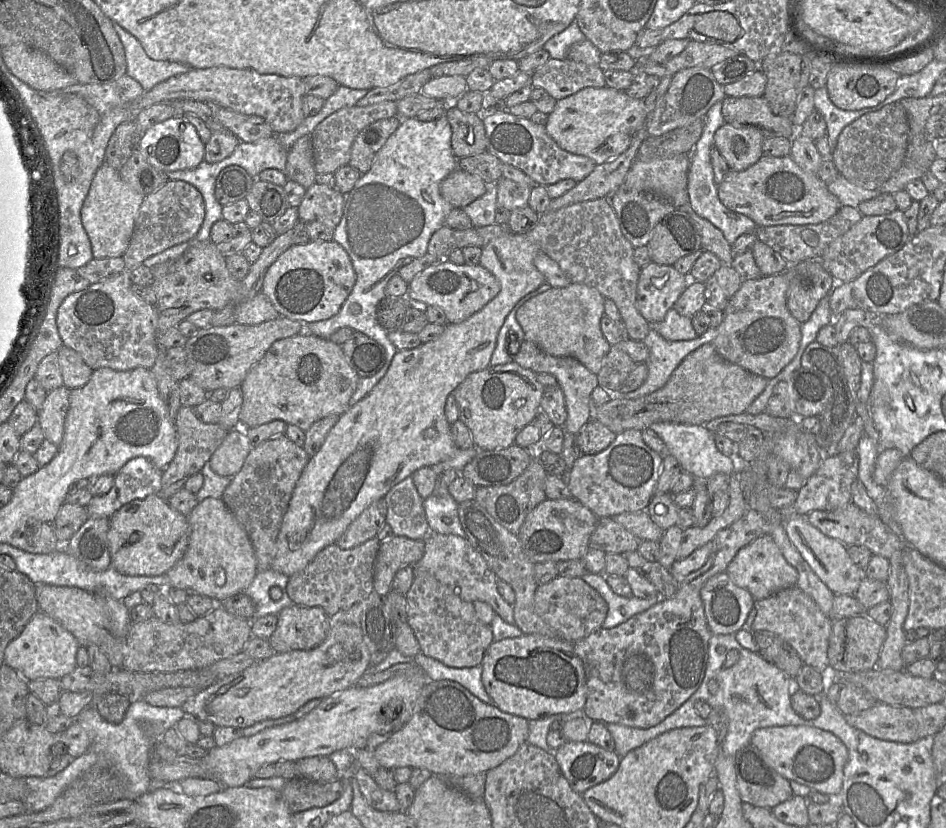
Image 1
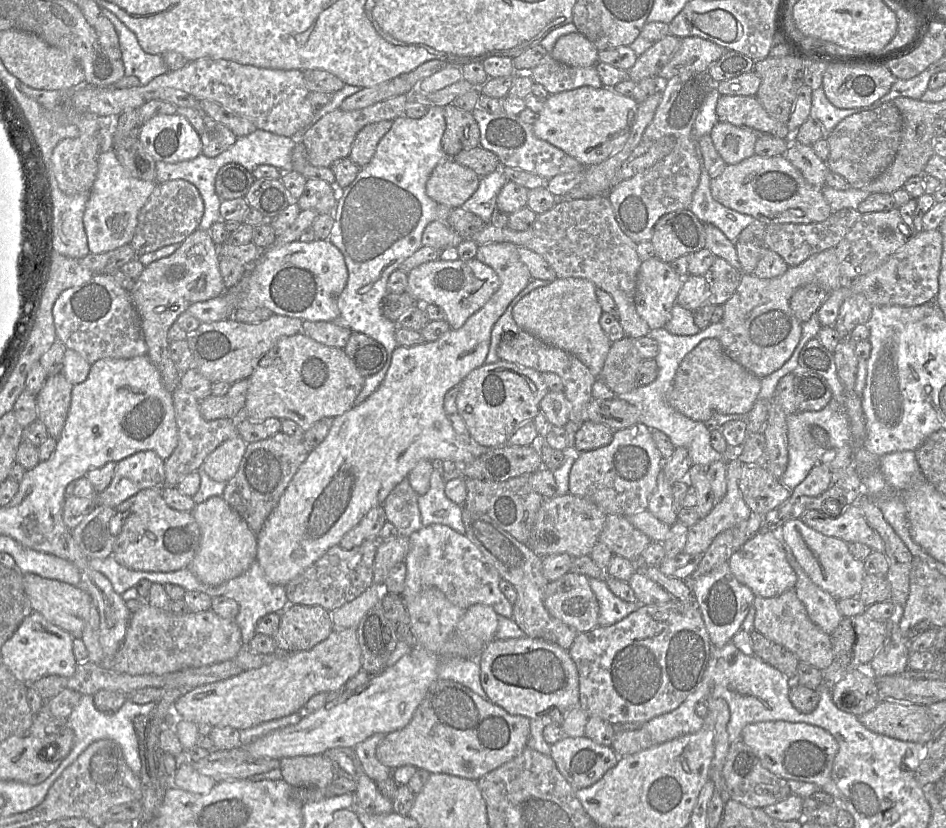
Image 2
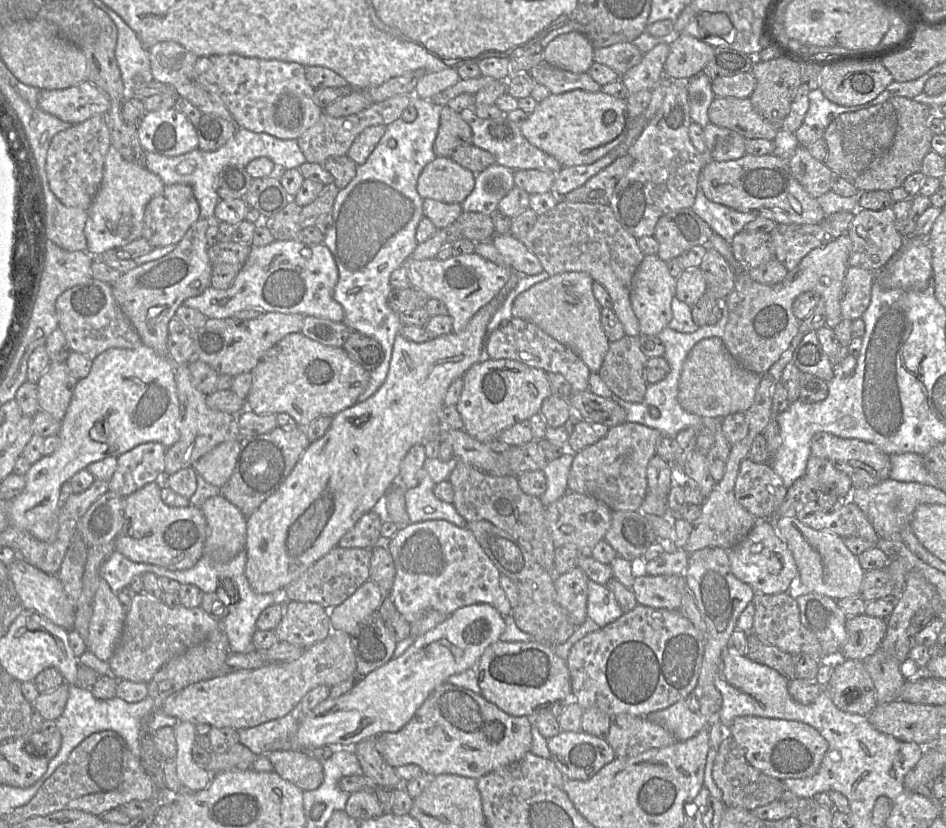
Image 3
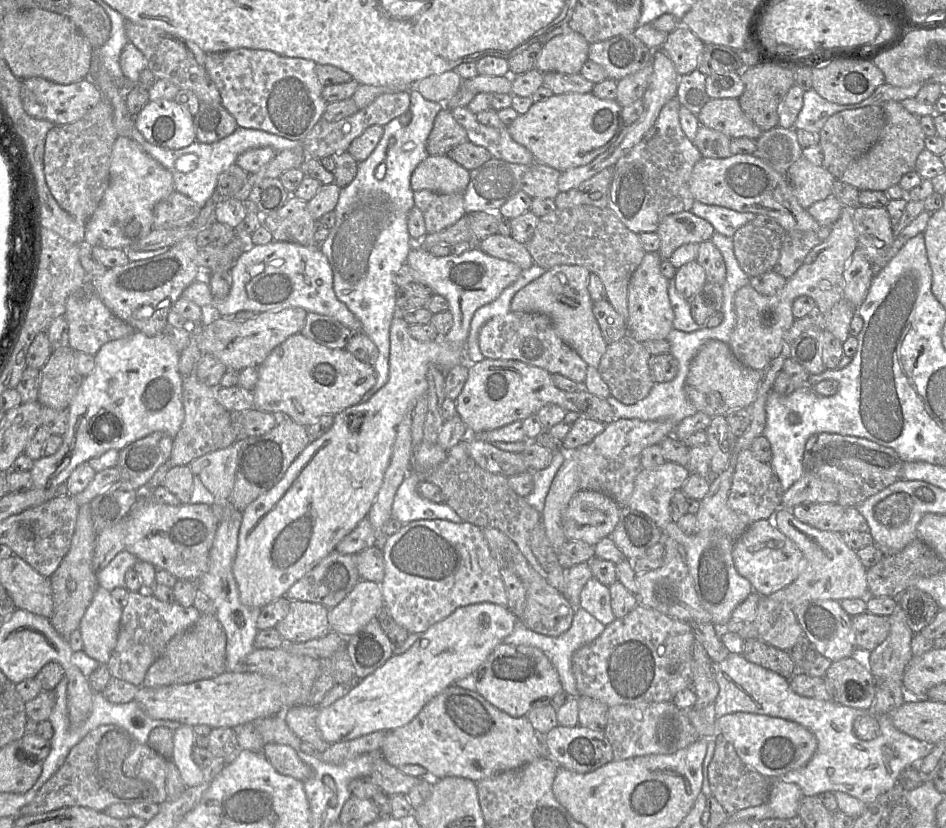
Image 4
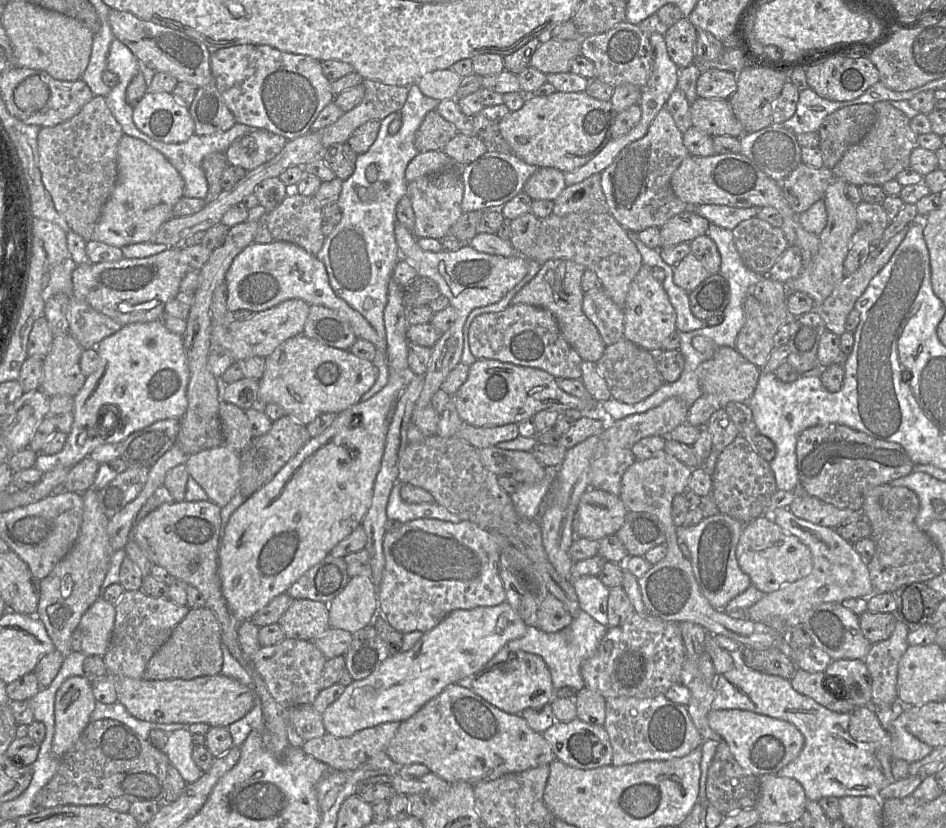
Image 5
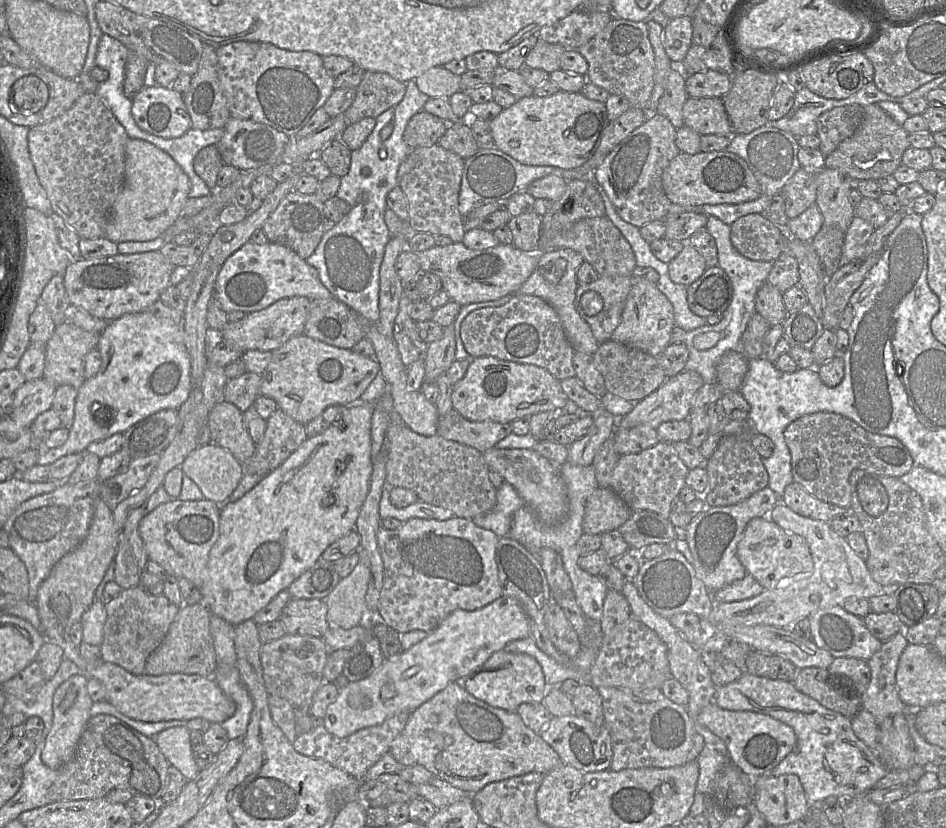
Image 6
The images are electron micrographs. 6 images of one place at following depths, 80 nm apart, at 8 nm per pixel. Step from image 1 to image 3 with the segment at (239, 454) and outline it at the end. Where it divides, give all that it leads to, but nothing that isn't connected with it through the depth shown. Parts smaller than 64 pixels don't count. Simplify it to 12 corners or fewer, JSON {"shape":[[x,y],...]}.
{"shape":[[239,439],[203,455],[193,468],[222,488],[234,471]]}

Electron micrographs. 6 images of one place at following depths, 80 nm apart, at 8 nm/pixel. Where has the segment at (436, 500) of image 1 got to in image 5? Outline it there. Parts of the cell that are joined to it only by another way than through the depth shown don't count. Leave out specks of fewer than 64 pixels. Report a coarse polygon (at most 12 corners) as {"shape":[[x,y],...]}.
{"shape":[[403,483],[390,492],[386,515],[406,523],[413,519],[461,518],[436,502],[408,503],[400,496]]}

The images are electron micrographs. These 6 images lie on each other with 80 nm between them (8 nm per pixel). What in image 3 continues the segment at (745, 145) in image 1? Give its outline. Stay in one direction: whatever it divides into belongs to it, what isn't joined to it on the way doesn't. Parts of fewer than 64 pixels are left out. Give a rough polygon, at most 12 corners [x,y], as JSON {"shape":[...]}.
{"shape":[[709,123],[704,141],[714,161],[743,157],[746,138]]}

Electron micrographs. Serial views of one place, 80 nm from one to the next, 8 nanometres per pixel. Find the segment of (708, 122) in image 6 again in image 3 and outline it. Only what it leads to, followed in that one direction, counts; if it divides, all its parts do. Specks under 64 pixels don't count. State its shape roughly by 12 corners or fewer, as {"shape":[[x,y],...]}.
{"shape":[[715,97],[710,123],[746,139],[773,140],[778,132],[749,98]]}

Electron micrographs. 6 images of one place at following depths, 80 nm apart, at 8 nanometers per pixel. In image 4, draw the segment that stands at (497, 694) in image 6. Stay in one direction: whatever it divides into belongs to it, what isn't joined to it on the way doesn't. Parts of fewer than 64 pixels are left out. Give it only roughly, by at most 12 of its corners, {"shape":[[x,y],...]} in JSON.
{"shape":[[502,642],[472,674],[512,717],[564,691],[540,649]]}

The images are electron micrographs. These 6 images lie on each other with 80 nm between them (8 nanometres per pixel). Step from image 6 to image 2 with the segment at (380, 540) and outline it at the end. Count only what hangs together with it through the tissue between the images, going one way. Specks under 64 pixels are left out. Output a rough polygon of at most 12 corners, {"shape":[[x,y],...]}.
{"shape":[[443,524],[409,536],[401,594],[435,587],[513,618],[498,571]]}

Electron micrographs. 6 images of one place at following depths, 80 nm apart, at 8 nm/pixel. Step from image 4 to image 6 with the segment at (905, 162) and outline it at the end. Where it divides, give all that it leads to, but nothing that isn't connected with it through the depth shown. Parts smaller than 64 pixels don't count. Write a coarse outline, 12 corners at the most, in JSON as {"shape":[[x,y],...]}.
{"shape":[[877,104],[825,158],[860,180],[902,165],[909,133]]}

